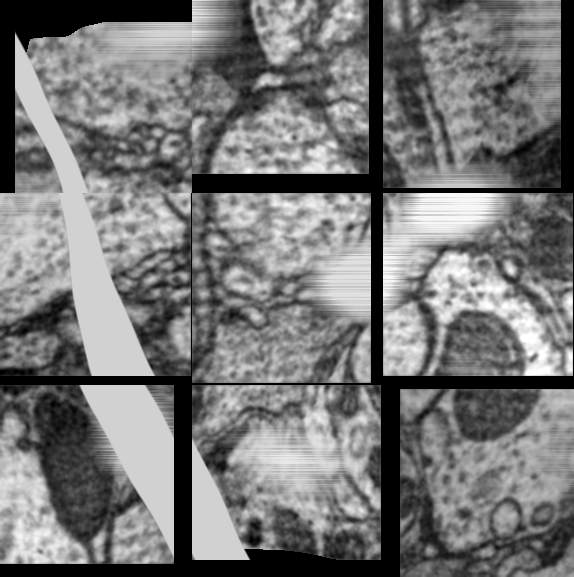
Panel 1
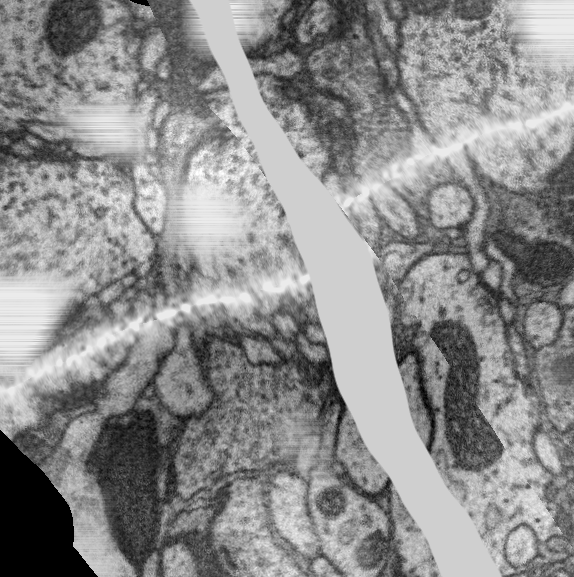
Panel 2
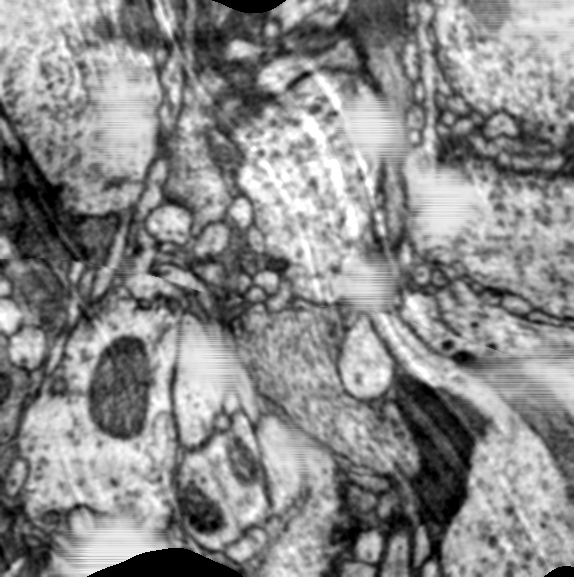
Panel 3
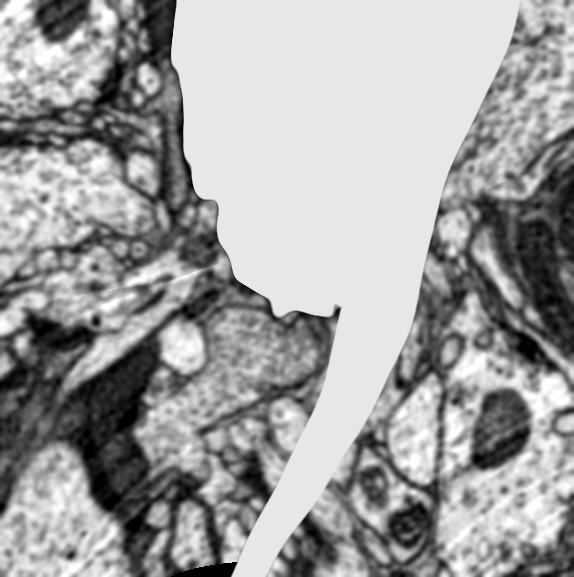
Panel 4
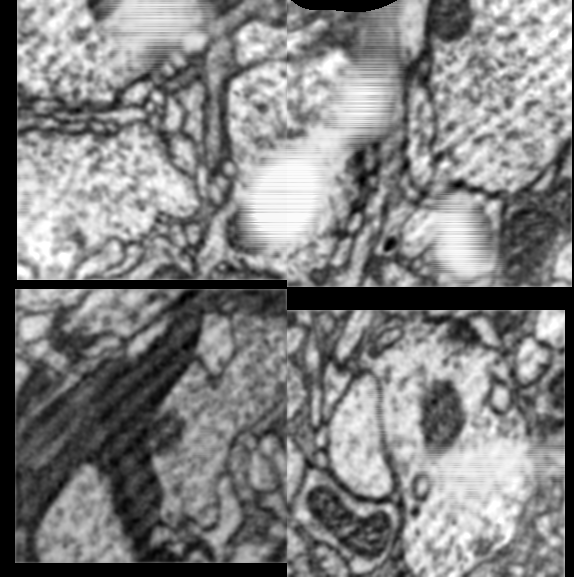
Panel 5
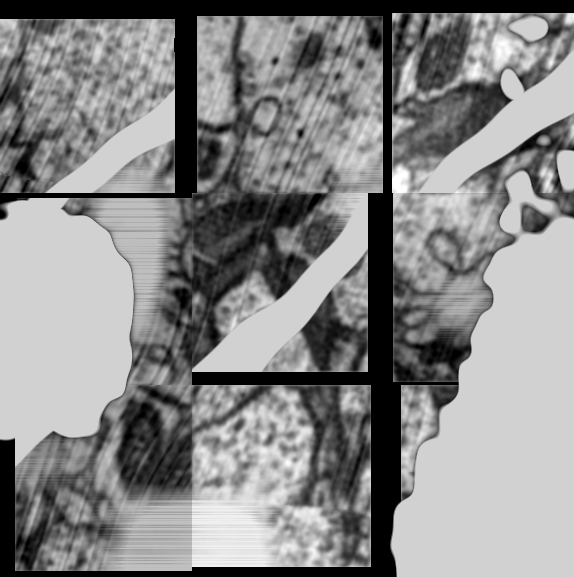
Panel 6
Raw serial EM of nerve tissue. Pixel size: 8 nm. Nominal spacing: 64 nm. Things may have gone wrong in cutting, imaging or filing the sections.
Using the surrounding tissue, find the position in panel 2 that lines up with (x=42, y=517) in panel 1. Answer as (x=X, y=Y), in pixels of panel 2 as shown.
(x=98, y=527)

